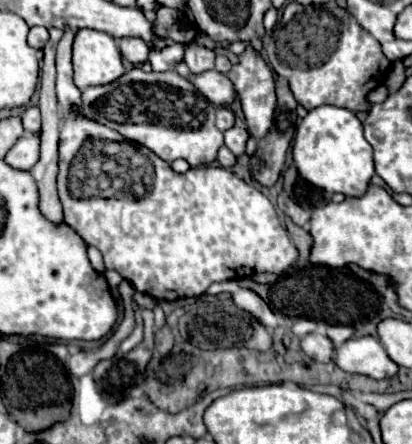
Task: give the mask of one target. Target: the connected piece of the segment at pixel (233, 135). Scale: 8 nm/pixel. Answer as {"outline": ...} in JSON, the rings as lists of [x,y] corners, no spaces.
{"outline":[[[234,125],[230,129],[224,131],[224,145],[234,153],[234,155],[242,155],[244,147],[248,141],[248,131],[242,125]]]}

